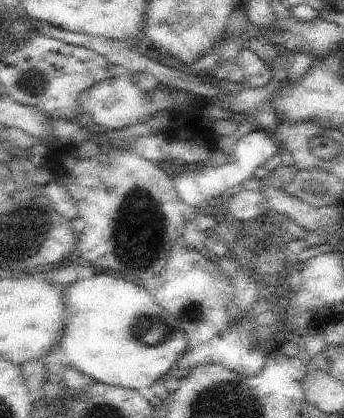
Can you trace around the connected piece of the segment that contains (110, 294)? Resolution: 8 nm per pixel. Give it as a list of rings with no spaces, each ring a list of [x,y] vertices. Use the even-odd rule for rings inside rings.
[[[103,272],[77,279],[75,284],[66,286],[64,292],[67,318],[59,346],[67,364],[97,382],[133,390],[153,386],[153,382],[162,380],[162,376],[173,369],[175,362],[187,350],[187,335],[175,324],[174,318],[157,304],[151,285],[124,281],[117,274]]]

